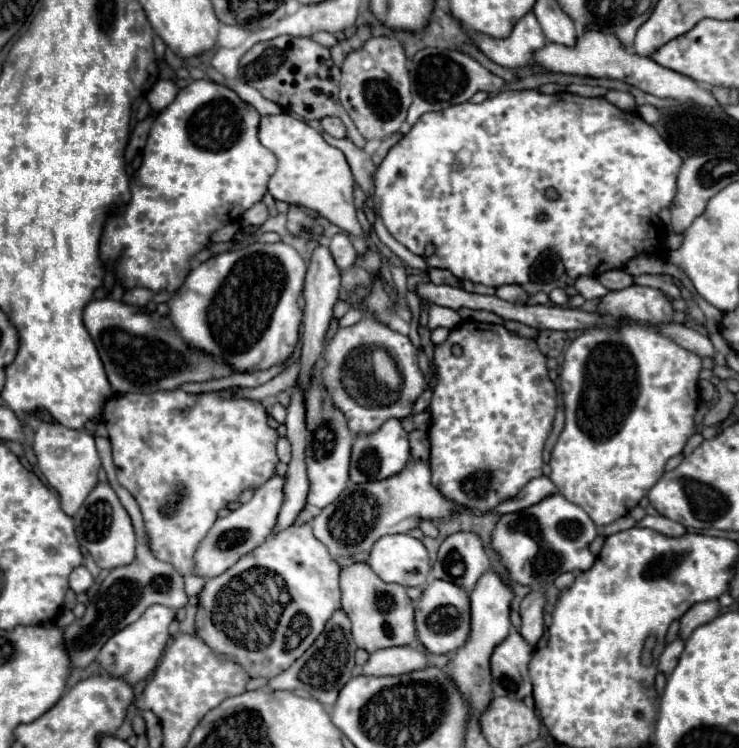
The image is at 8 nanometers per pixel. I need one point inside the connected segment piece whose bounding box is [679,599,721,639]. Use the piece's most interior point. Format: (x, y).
(701, 613)

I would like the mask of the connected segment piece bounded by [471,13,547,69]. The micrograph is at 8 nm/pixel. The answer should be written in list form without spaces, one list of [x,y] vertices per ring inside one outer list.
[[[527,13],[523,19],[519,19],[507,39],[491,39],[483,33],[473,33],[471,39],[493,63],[507,69],[529,65],[533,53],[547,43],[533,13]]]

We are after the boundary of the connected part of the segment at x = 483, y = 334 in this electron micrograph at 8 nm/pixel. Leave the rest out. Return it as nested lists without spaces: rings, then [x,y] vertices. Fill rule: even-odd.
[[[465,321],[451,331],[443,345],[435,347],[433,365],[437,369],[437,385],[431,399],[431,483],[449,501],[477,511],[491,511],[497,503],[513,499],[531,479],[543,471],[543,443],[551,431],[557,389],[549,379],[547,357],[533,339],[509,333],[503,325]],[[453,345],[461,347],[461,355],[453,355]]]

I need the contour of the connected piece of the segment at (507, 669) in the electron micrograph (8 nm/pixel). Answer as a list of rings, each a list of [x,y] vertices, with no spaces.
[[[519,631],[509,633],[509,637],[495,647],[491,655],[493,671],[493,693],[509,699],[525,699],[531,695],[529,681],[529,661],[537,647],[525,643]]]

